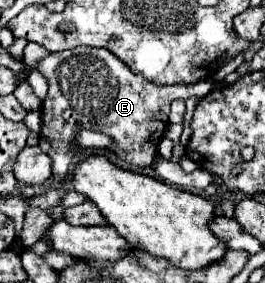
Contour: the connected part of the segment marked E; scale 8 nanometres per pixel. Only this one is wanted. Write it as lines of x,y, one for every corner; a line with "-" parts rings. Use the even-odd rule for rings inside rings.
28,43
22,61
26,67
36,67
48,79
50,85
40,111
44,121
44,127
40,131
40,147
46,155
50,155
52,175
58,181
62,181
70,169
70,161
76,153
72,137
80,129
96,129
100,133
106,133
108,137
114,139
112,151
118,157
126,159
132,165
150,167
154,161
156,145
162,139
168,125
170,103
174,99
204,97
214,89
212,79
202,79
186,87
184,85
158,87
130,73
130,69
118,57
98,47
74,47
52,53
38,43
-
76,123
84,125
76,127

